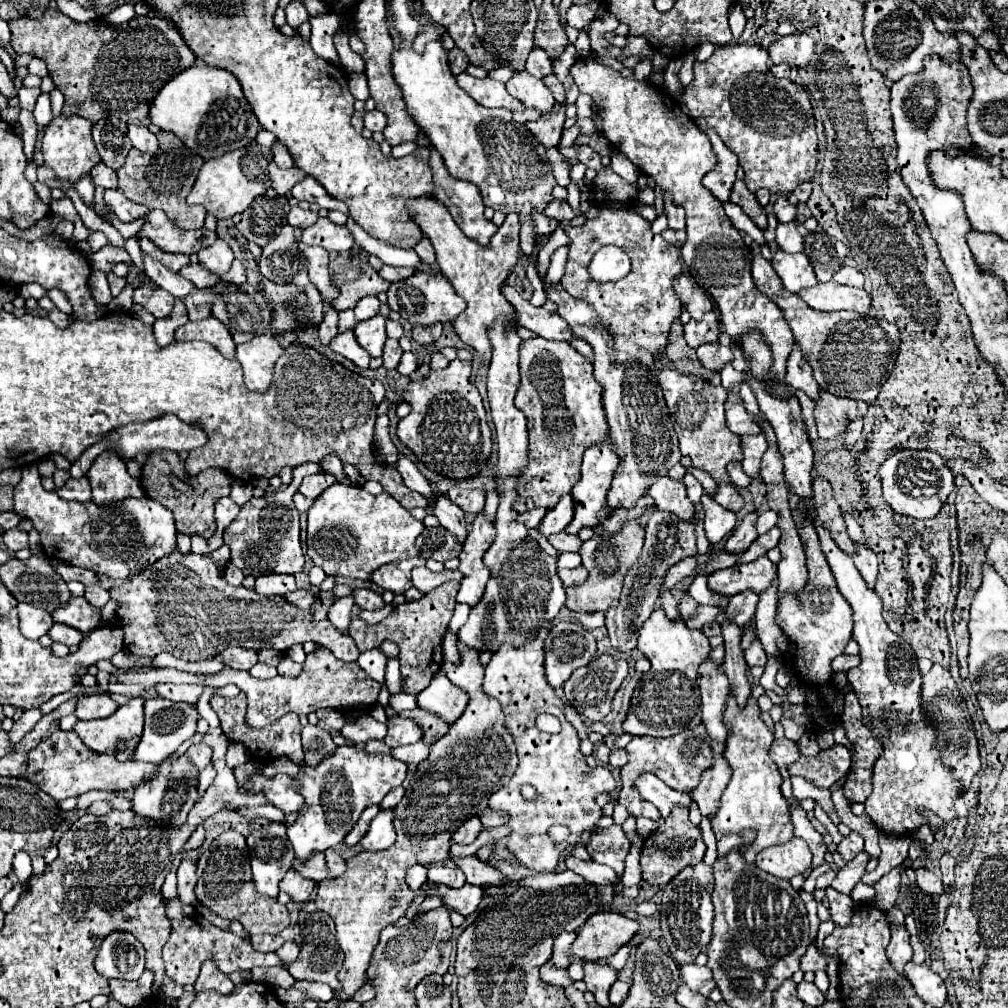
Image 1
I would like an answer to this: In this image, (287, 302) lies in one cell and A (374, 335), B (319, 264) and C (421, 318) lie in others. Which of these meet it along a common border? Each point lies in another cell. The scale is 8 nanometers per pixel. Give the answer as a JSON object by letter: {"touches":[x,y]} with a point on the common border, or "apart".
{"A":"apart","B":{"touches":[319,292]},"C":"apart"}

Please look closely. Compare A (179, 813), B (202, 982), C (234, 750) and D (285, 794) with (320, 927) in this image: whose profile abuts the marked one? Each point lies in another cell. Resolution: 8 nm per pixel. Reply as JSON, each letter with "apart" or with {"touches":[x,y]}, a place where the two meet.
{"A":"apart","B":"apart","C":"apart","D":"apart"}

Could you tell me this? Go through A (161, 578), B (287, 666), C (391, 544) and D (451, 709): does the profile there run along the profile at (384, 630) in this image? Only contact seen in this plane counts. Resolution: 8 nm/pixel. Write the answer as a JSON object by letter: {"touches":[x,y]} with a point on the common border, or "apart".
{"A":{"touches":[354,641]},"B":"apart","C":"apart","D":{"touches":[429,682]}}

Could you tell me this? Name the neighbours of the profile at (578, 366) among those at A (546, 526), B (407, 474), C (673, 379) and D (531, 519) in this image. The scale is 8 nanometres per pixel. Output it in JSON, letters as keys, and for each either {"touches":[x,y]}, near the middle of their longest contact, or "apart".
{"A":{"touches":[558,500]},"B":"apart","C":"apart","D":{"touches":[541,507]}}

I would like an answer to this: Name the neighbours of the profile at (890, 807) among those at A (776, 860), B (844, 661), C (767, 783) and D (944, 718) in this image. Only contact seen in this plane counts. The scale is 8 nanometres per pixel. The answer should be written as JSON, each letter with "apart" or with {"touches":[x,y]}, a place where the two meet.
{"A":"apart","B":{"touches":[857,665]},"C":"apart","D":{"touches":[936,739]}}

